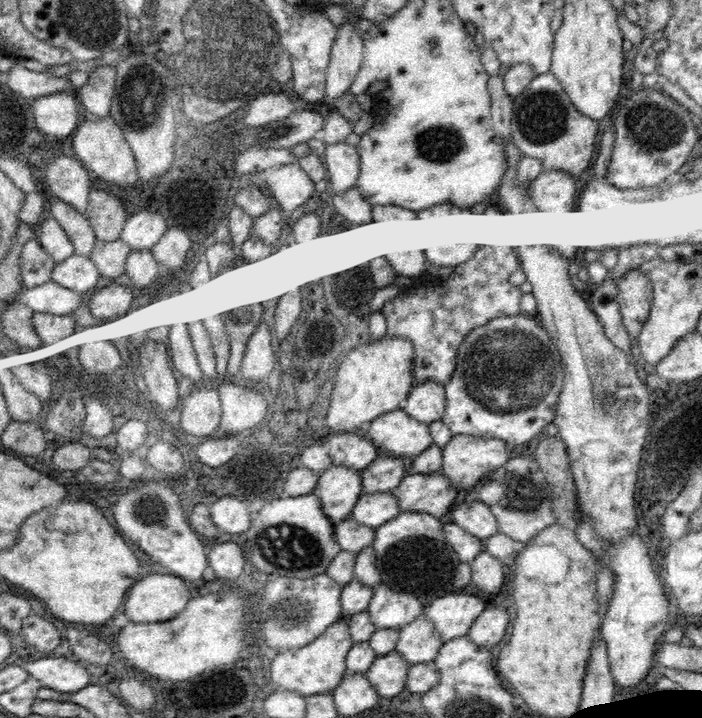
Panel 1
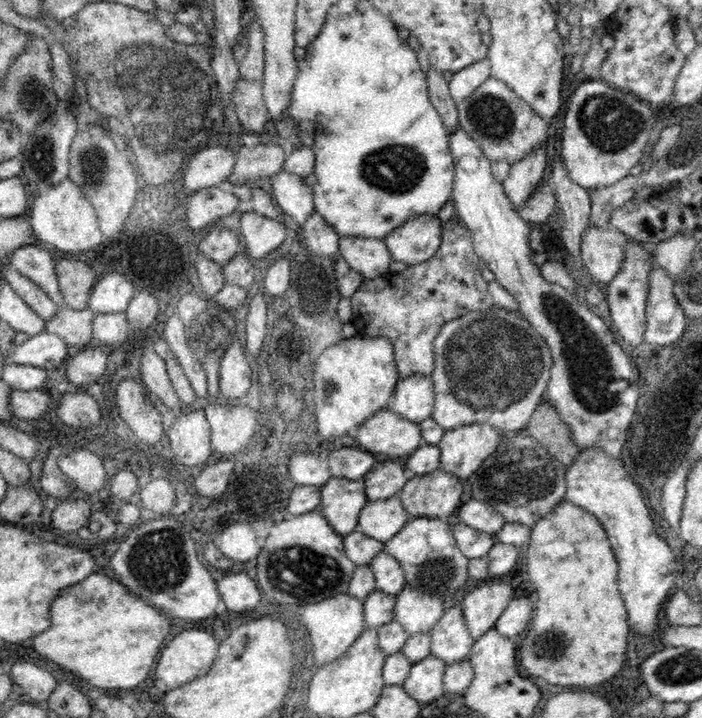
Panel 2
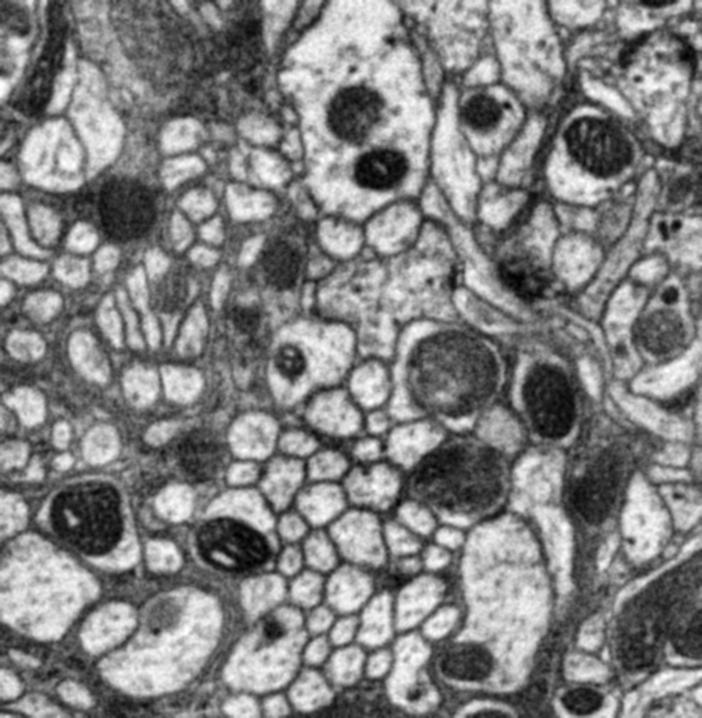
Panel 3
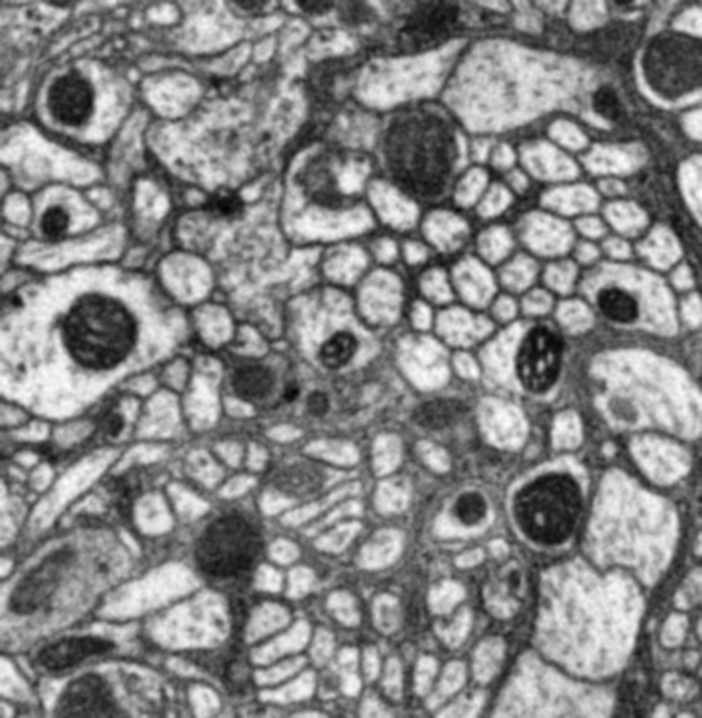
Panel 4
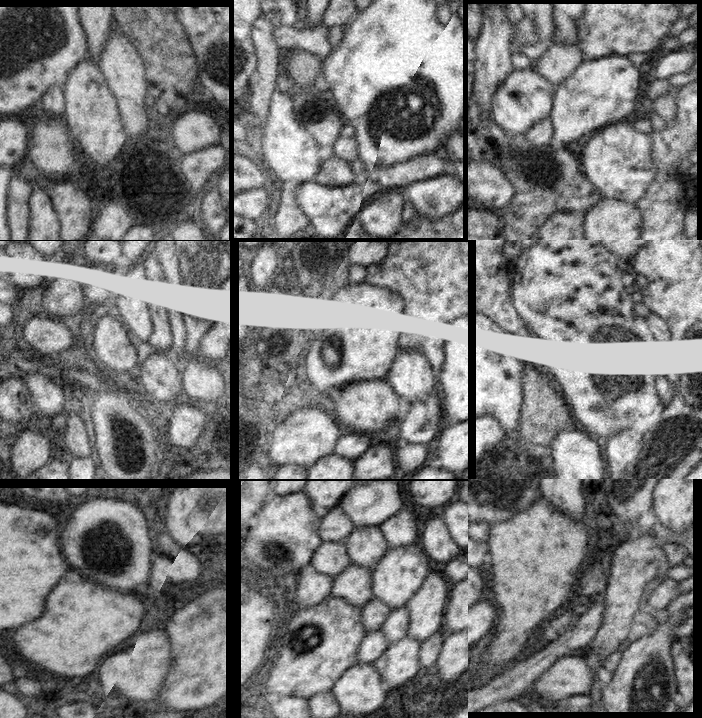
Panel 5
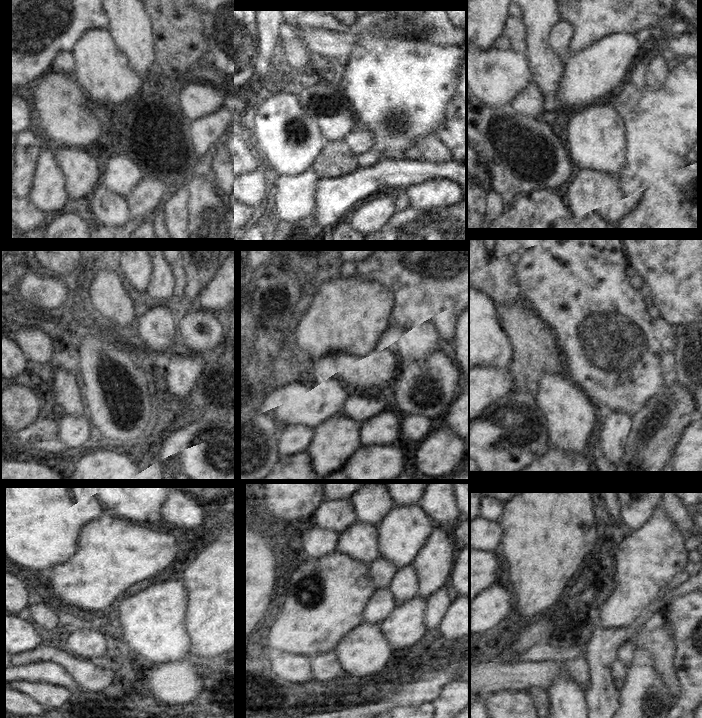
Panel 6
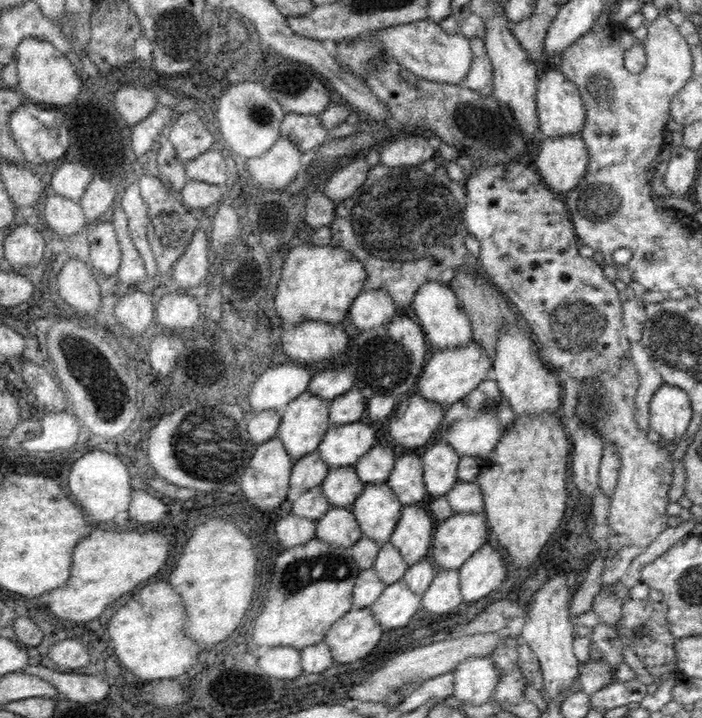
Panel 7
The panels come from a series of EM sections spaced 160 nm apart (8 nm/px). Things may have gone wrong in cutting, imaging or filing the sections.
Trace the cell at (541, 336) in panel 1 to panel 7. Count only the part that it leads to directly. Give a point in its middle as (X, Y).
(444, 322)

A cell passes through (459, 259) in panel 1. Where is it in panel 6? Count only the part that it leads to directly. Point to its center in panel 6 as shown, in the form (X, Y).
(431, 193)

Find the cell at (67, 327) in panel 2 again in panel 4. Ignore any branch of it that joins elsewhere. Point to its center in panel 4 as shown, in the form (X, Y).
(323, 649)

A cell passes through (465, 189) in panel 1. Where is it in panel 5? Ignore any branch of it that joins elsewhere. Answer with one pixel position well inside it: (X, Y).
(400, 77)

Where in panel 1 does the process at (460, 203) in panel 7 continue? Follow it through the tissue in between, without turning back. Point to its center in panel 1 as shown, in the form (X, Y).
(435, 315)

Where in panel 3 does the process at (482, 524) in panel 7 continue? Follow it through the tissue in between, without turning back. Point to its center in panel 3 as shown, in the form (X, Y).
(418, 597)

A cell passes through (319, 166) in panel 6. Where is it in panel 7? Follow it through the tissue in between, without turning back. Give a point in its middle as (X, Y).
(306, 131)

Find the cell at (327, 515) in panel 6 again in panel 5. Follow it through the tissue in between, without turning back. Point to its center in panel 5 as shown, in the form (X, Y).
(331, 558)

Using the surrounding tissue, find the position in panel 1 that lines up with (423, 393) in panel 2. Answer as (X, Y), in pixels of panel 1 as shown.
(436, 388)

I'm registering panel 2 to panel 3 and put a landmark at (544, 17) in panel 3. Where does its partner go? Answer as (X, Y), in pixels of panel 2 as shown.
(535, 0)

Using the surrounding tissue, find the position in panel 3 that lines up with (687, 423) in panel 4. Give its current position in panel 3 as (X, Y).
(137, 669)

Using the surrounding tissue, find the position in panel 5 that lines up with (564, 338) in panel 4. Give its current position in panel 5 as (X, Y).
(289, 586)

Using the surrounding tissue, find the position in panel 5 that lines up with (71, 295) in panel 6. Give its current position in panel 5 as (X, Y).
(71, 327)

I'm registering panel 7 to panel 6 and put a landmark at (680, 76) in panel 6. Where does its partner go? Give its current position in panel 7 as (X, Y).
(641, 45)

